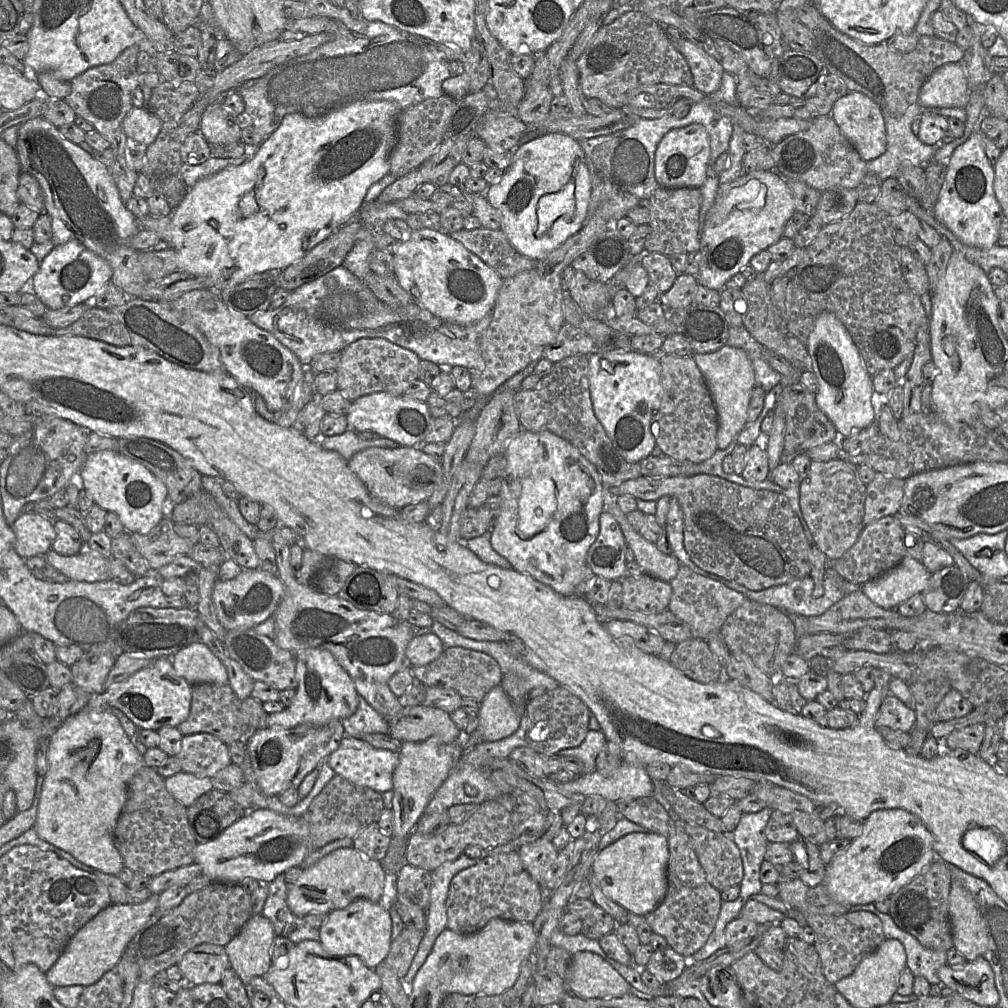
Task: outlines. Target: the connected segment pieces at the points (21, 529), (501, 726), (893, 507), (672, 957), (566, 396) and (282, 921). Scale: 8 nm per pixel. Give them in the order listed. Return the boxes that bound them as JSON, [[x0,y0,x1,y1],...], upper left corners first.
[[12,512,56,559],[476,687,520,742],[864,472,905,526],[646,947,687,985],[514,354,642,488],[261,873,303,937]]

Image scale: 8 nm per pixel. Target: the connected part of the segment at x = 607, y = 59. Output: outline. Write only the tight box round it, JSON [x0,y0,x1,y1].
[576,10,694,108]

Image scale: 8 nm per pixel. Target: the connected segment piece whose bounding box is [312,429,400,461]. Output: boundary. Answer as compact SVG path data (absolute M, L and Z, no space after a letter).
M347 429L340 435L325 436L321 432L312 440L320 447L338 452L346 461L359 451L371 447L397 448L400 445L388 438L377 437L363 440L359 438L356 432Z

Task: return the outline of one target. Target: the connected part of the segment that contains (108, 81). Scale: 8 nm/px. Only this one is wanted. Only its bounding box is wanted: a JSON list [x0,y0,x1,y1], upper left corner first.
[64,45,139,203]

